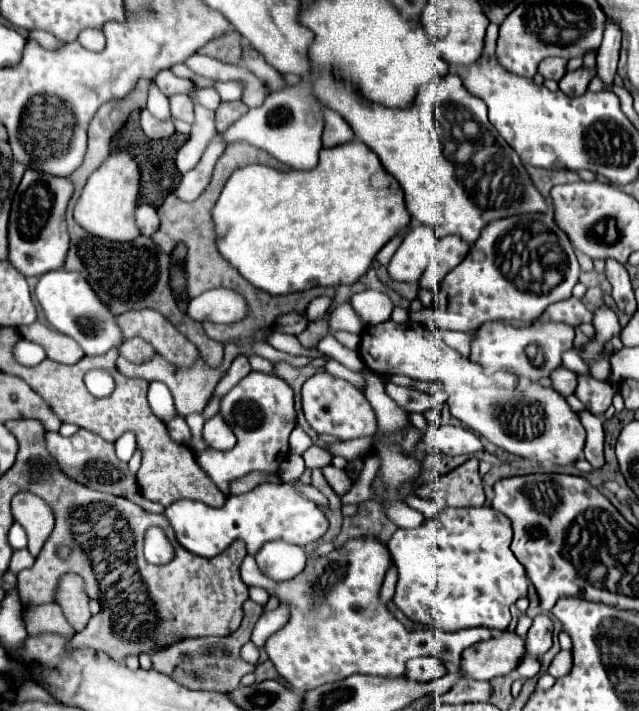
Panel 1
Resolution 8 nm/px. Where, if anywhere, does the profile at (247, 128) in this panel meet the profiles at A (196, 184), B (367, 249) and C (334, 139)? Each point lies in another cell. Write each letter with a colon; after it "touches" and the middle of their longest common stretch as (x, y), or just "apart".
A: touches (221, 139)
B: touches (313, 166)
C: touches (322, 126)

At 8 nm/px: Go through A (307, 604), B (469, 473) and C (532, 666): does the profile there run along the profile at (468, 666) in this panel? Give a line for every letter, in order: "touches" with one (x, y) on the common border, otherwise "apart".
A: touches (472, 645)
B: apart
C: touches (518, 661)

